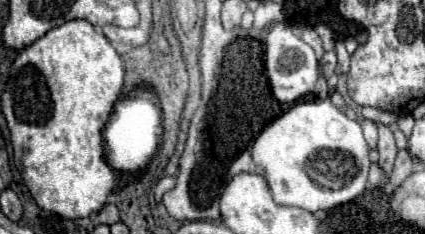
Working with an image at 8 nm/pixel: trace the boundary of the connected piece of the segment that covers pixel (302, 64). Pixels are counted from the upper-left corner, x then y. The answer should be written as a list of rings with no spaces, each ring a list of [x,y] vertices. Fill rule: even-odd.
[[[285,22],[275,24],[265,38],[265,70],[269,76],[273,96],[279,102],[287,102],[287,104],[313,92],[319,80],[319,64],[317,64],[313,48],[305,44],[299,36],[295,36],[291,32],[291,26]]]

